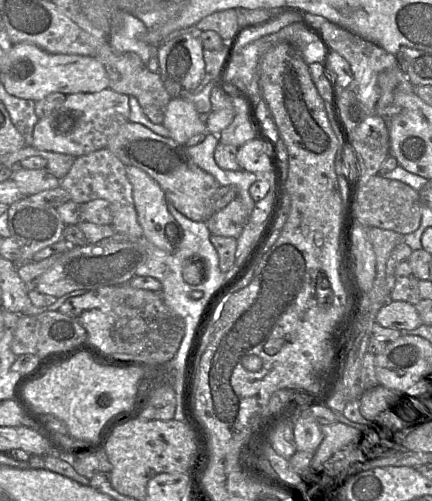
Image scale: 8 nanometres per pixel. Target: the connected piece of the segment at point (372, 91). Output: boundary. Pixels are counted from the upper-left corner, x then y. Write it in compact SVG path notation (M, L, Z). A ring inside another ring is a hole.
M328 20L322 24L319 31L323 40L330 46L331 50L336 51L347 60L351 66L354 78L352 83L345 89L352 92L354 97L364 108L368 109L368 111L375 112L375 106L380 97L379 87L377 84L378 74L387 68L397 66L395 55L388 53L377 44L355 35Z

